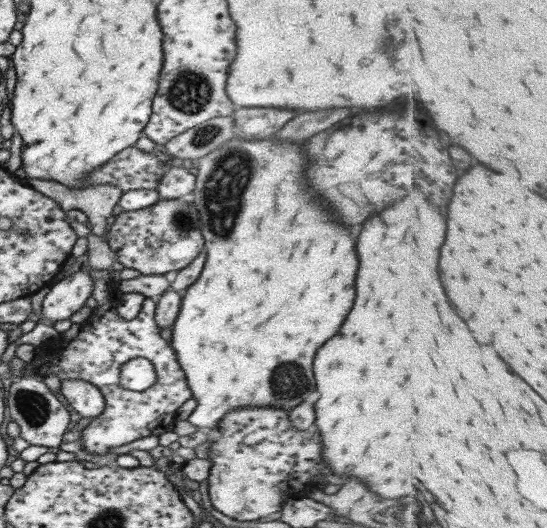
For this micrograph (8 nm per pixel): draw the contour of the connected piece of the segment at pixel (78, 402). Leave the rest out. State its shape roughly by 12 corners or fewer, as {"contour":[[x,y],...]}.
{"contour":[[79,379],[60,382],[59,393],[80,417],[102,413],[97,387]]}

